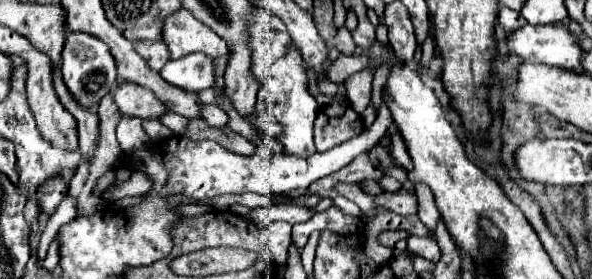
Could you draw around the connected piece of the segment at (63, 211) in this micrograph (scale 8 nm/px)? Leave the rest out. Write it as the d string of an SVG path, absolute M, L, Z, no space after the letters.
M65 198L65 200L57 206L57 210L53 212L53 216L47 220L47 224L45 224L43 232L41 232L39 252L37 252L37 254L39 254L39 260L43 260L43 258L45 258L47 248L49 248L49 244L51 244L51 240L57 236L59 228L61 228L63 224L71 222L71 220L73 220L73 216L75 216L75 200Z

